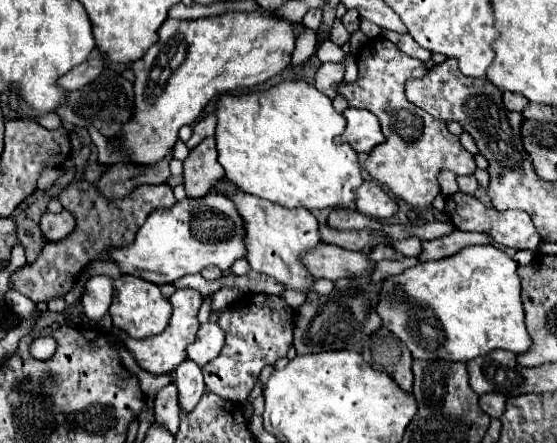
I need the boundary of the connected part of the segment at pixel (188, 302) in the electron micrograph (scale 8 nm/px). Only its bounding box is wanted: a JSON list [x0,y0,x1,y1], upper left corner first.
[111,289,202,373]

